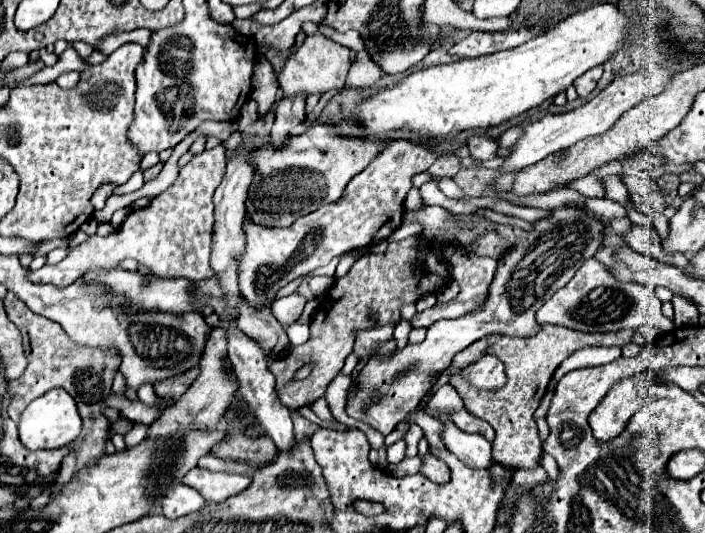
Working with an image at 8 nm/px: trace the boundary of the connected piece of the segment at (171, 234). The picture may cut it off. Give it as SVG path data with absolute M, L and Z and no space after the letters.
M224 146L204 150L196 154L184 168L172 186L158 194L148 208L130 212L124 226L110 236L90 236L88 242L70 250L68 258L60 264L44 264L40 270L30 270L28 278L34 284L52 284L66 288L92 268L116 268L120 260L132 258L138 264L148 266L160 278L186 278L190 282L212 278L212 268L208 266L208 254L212 244L212 196L216 186L220 186L226 172Z

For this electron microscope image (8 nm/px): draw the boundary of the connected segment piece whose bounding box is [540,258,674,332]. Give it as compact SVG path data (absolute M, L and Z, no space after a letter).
M594 258L586 260L584 266L576 272L576 276L560 288L542 308L540 308L540 324L568 326L578 332L618 332L622 328L638 330L644 324L656 326L660 330L672 330L674 322L662 316L660 298L654 290L646 286L616 282L600 262Z

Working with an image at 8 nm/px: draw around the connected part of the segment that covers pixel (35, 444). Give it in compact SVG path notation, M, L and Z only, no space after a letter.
M50 390L44 396L36 398L22 412L18 422L18 438L28 450L54 450L70 444L82 430L82 420L76 410L74 398L66 390Z

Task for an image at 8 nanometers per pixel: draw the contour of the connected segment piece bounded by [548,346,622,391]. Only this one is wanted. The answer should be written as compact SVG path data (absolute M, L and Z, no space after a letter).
M612 346L612 348L582 348L582 350L576 350L572 356L569 356L564 360L560 366L555 370L554 382L552 376L552 382L549 383L548 389L555 389L556 385L560 381L560 378L576 368L588 368L588 366L602 366L602 364L608 364L616 358L622 356L622 350Z

